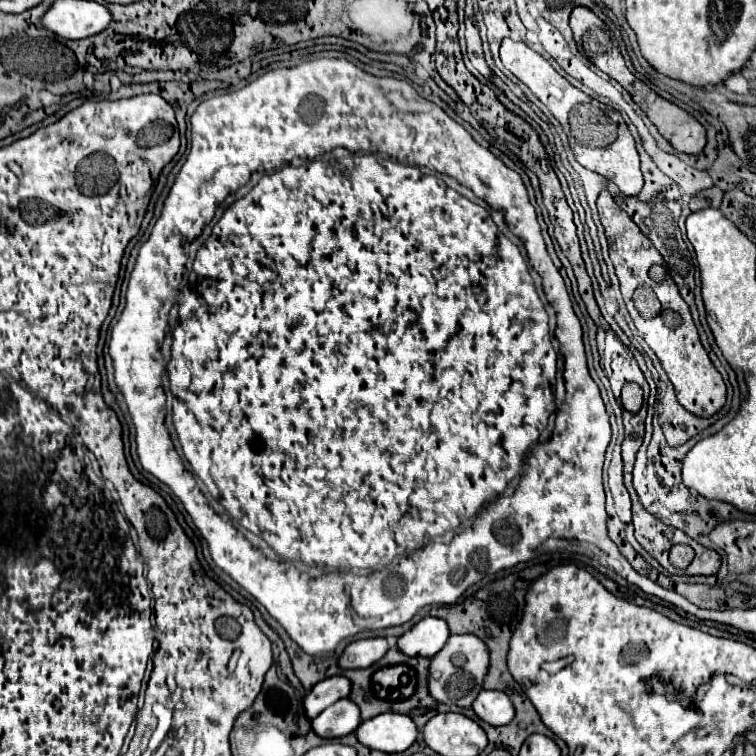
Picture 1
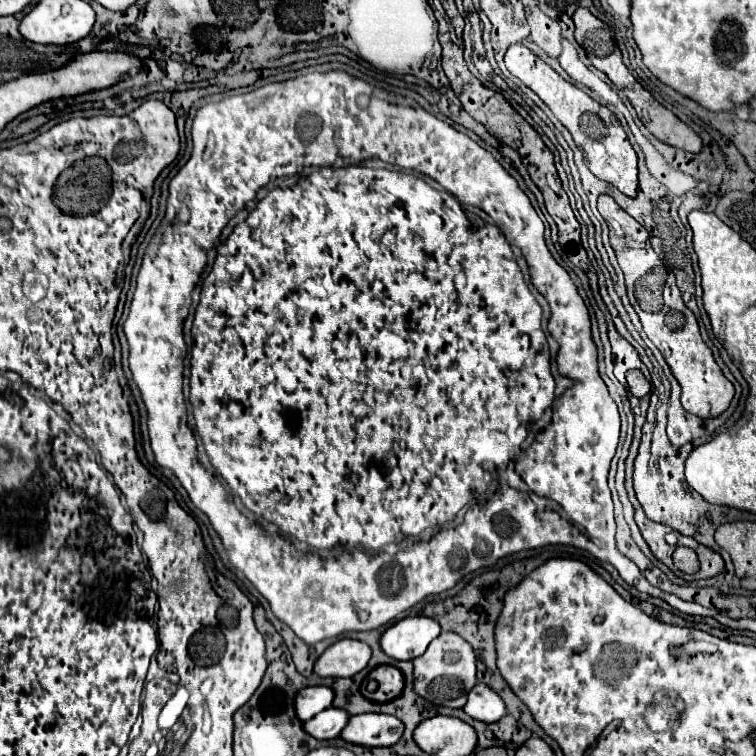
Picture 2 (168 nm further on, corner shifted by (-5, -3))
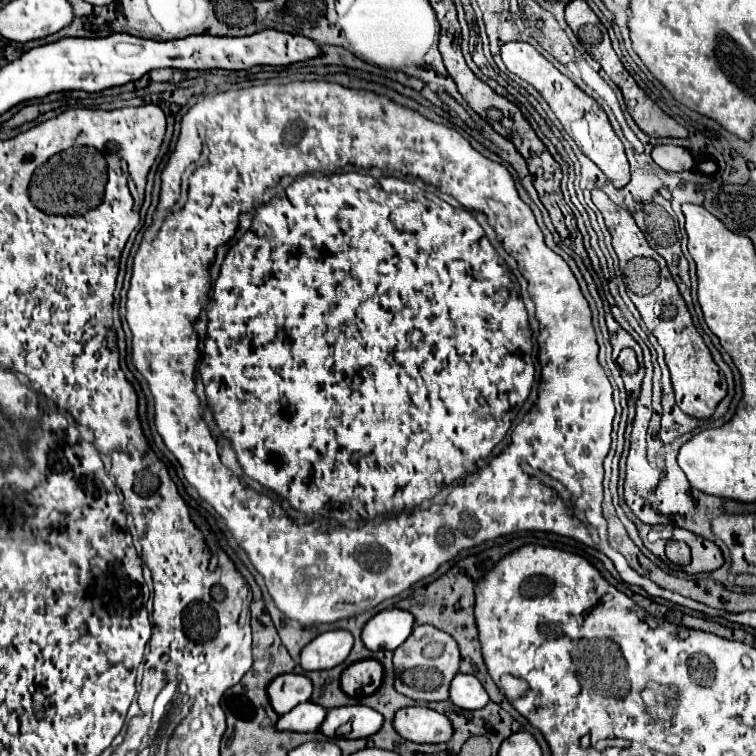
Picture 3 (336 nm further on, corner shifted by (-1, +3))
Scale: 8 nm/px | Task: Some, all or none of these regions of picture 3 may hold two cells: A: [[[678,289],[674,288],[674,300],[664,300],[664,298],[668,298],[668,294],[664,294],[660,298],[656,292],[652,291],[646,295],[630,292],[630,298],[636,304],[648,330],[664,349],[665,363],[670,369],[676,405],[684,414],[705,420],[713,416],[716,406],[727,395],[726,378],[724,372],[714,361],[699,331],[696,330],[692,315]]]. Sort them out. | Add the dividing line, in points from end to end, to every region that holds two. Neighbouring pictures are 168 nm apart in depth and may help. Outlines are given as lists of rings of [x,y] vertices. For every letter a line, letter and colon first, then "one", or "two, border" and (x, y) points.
A: one

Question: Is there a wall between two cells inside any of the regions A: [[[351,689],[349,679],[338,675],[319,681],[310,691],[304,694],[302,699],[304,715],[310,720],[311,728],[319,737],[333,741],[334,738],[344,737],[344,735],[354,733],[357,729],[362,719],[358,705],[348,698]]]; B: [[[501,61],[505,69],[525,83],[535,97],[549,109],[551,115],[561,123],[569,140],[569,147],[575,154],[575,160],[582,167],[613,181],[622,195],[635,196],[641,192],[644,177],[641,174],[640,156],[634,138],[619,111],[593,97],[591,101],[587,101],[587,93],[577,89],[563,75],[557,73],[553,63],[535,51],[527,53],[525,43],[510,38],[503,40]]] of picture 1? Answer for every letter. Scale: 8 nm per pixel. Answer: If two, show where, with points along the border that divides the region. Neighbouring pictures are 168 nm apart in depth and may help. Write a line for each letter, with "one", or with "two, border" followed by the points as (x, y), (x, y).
A: two, border (347, 698), (344, 697), (333, 702), (309, 719)
B: one

